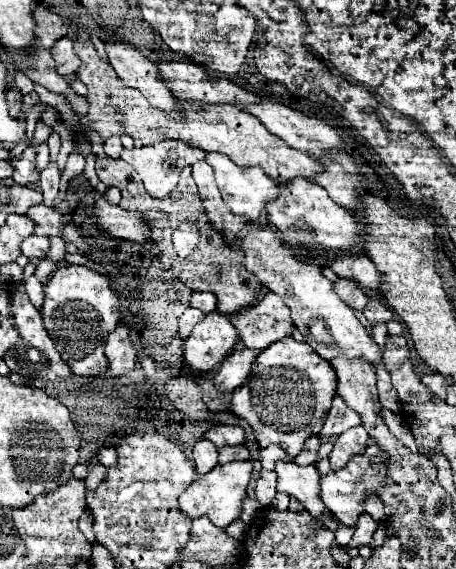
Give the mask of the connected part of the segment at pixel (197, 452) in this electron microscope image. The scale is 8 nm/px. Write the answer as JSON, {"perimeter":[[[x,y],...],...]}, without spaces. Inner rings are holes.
{"perimeter":[[[201,439],[193,449],[193,461],[195,461],[195,471],[199,475],[209,473],[217,465],[217,447],[213,443]]]}

